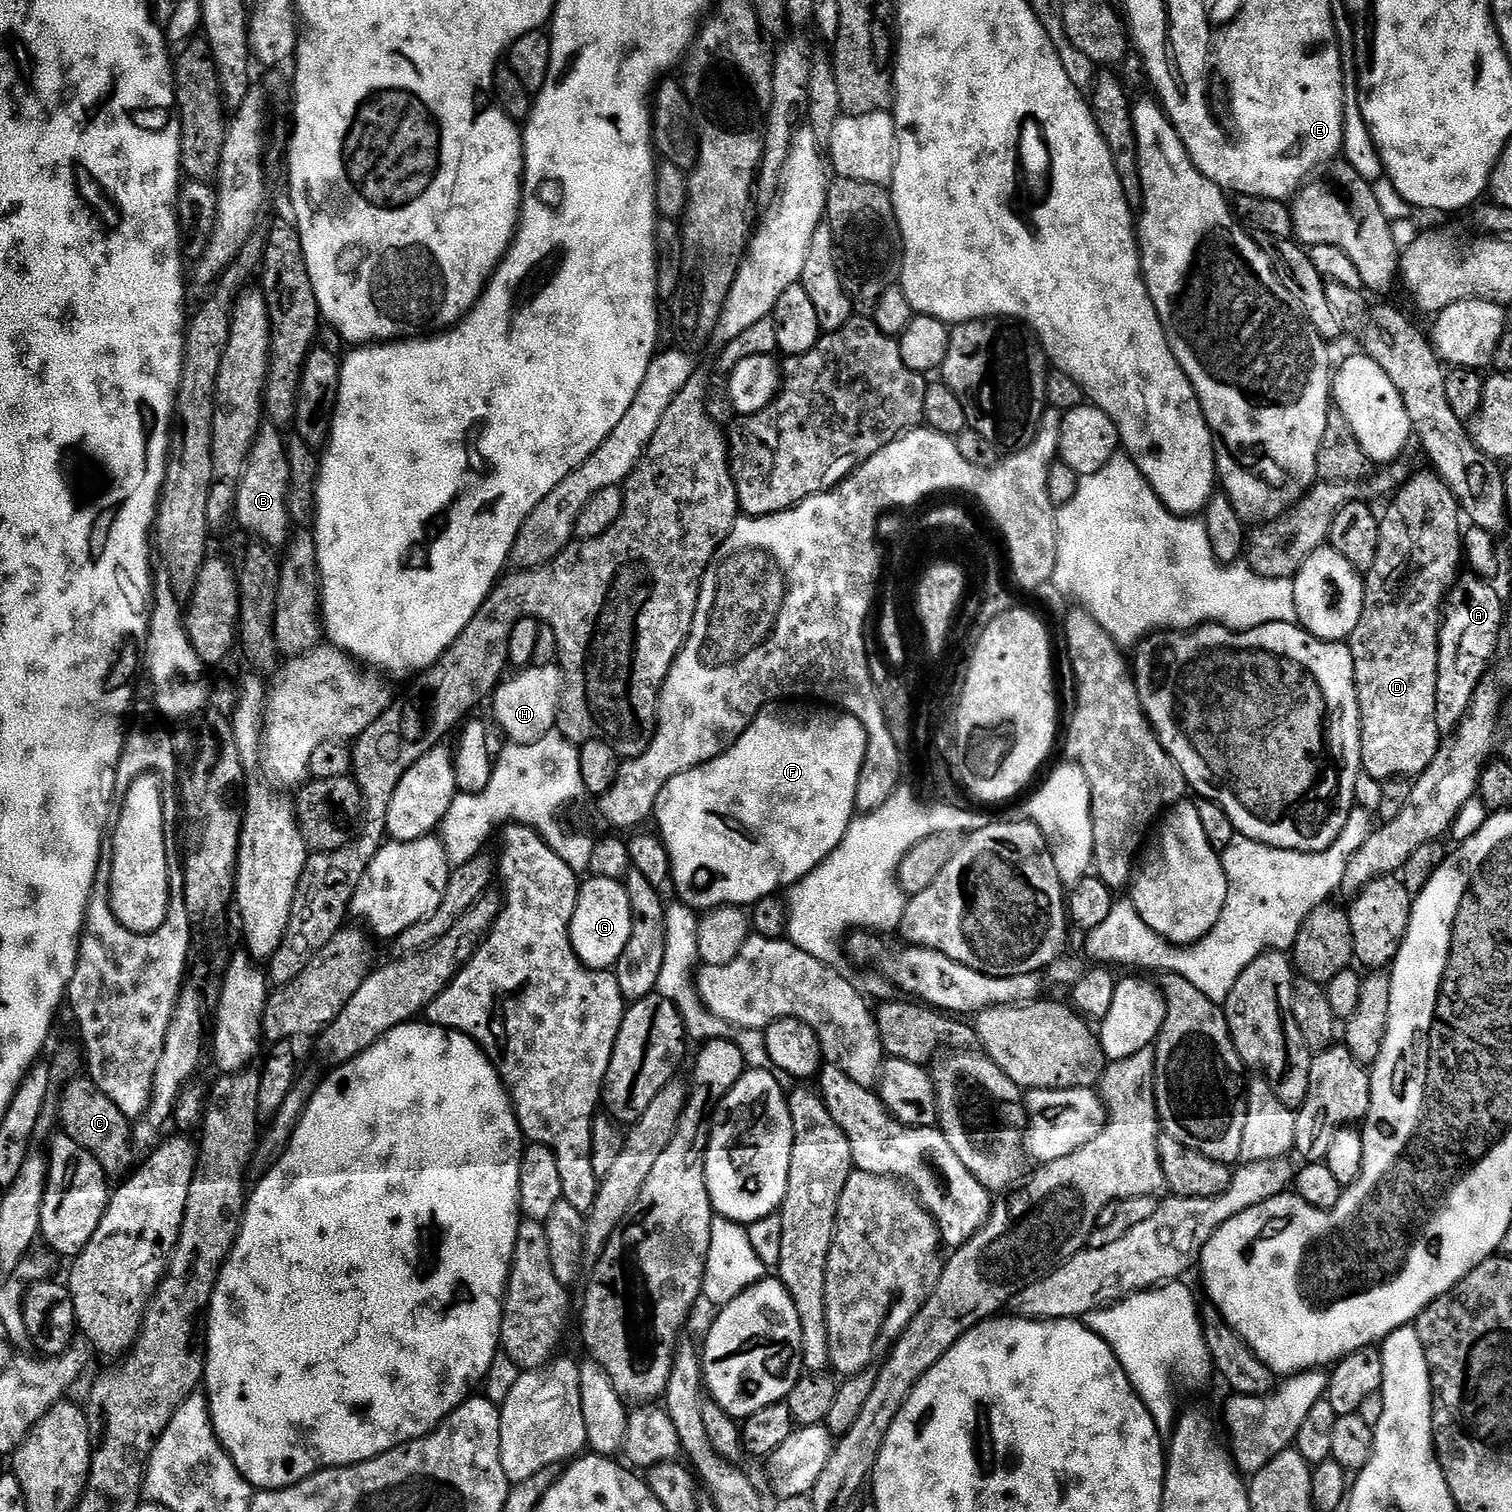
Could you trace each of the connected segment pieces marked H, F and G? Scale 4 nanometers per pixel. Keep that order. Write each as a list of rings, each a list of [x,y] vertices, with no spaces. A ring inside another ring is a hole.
[[[555,663],[528,666],[516,677],[505,679],[491,697],[492,712],[513,744],[538,742],[558,724],[560,699],[564,696],[564,674]]]
[[[777,702],[768,704],[754,718],[754,722],[744,731],[742,738],[730,746],[718,758],[705,764],[694,766],[674,778],[662,790],[659,800],[656,801],[655,820],[660,822],[660,829],[664,845],[668,848],[668,857],[672,862],[672,883],[675,891],[686,898],[685,903],[696,910],[711,910],[722,908],[725,904],[737,906],[755,906],[767,901],[771,892],[779,888],[800,883],[805,876],[810,875],[825,858],[830,856],[840,845],[846,830],[857,815],[856,795],[860,775],[864,769],[864,759],[870,754],[870,737],[868,729],[857,716],[845,712],[836,706],[821,706],[816,702]]]
[[[601,876],[585,879],[580,885],[580,897],[576,903],[574,918],[572,919],[572,944],[576,947],[576,953],[580,955],[582,963],[587,968],[597,970],[608,970],[615,966],[632,937],[633,919],[634,911],[631,898],[628,896],[627,887],[621,881],[602,878]]]

